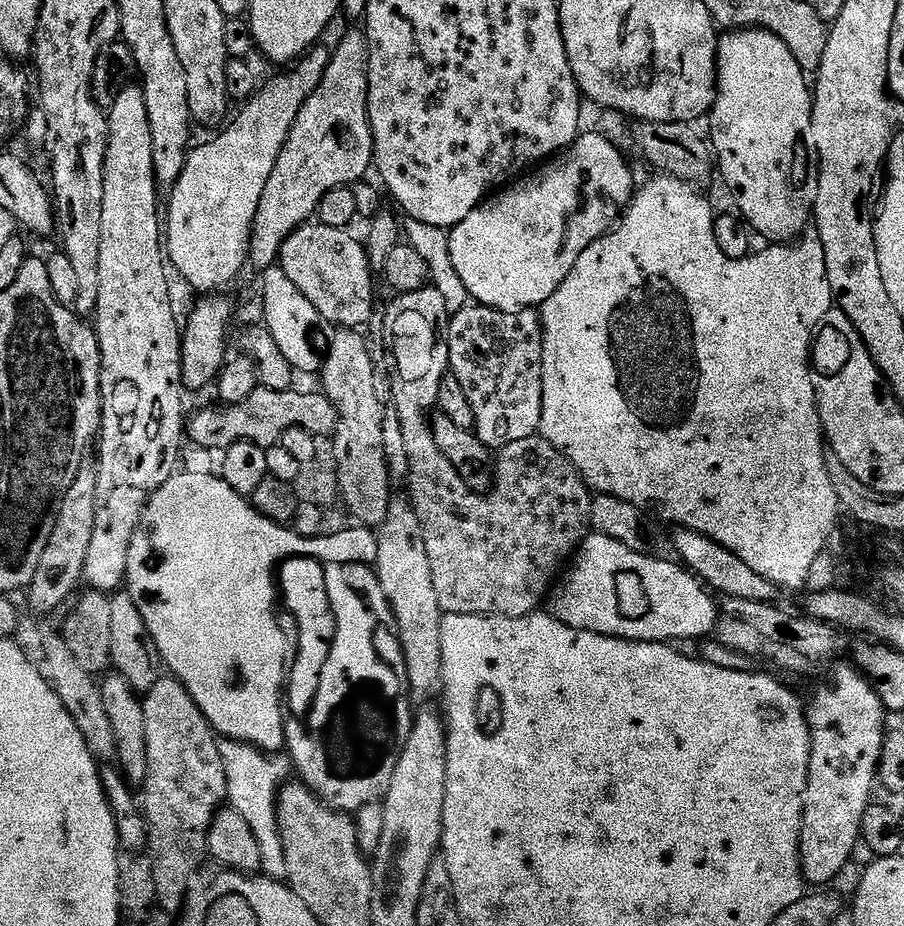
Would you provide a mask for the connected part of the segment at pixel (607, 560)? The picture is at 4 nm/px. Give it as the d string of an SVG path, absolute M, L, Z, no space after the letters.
M593 531L580 543L570 563L555 581L546 608L554 619L571 628L654 644L711 637L716 628L716 608L718 612L718 604L712 597L713 593L683 563L672 558L649 556L647 551L618 542L605 532Z

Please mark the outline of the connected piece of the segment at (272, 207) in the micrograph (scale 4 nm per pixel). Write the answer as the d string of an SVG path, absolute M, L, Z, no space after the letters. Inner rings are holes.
M363 31L348 32L341 38L340 45L335 45L318 90L314 90L302 110L298 110L298 118L286 138L286 146L282 146L282 154L278 154L278 162L274 162L274 170L270 170L270 182L266 182L266 190L262 190L262 202L256 211L252 230L250 256L254 264L256 260L260 270L275 265L284 240L293 230L309 223L317 215L324 195L335 188L355 185L355 180L362 179L368 168L370 172L373 164L372 127L368 117L368 37Z

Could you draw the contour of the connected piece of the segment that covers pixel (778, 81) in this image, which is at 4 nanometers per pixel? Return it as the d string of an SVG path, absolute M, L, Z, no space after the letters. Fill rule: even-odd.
M732 30L721 35L716 49L716 101L710 113L712 120L712 136L710 135L710 147L714 153L715 163L718 165L718 176L724 179L724 184L736 195L736 204L739 215L743 216L752 227L753 233L769 236L772 242L788 242L799 237L809 227L814 216L816 195L818 194L818 164L814 159L813 149L810 147L812 134L812 101L814 99L810 80L804 77L796 56L790 50L789 42L782 41L772 32L763 30Z

